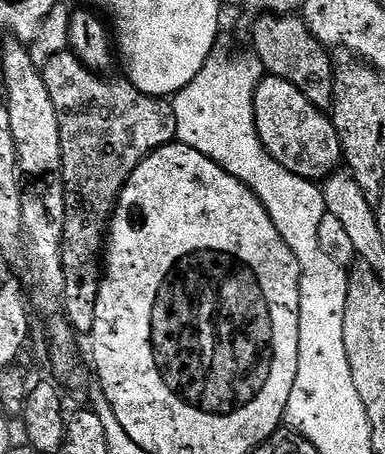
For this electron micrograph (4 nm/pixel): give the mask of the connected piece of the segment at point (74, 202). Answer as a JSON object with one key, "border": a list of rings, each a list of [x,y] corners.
{"border":[[[72,51],[66,53],[57,53],[49,62],[44,62],[43,72],[45,74],[45,82],[47,83],[47,91],[51,91],[51,103],[55,103],[55,111],[59,115],[59,127],[61,128],[61,138],[63,139],[63,163],[61,164],[61,178],[65,184],[65,202],[67,203],[67,215],[63,223],[63,243],[61,244],[61,254],[63,255],[63,279],[65,280],[65,295],[63,298],[63,309],[66,309],[68,320],[74,326],[80,327],[81,324],[92,322],[93,308],[97,302],[97,292],[101,286],[103,276],[103,250],[107,245],[107,234],[109,231],[109,222],[113,220],[113,209],[117,205],[119,195],[123,191],[123,187],[127,183],[127,179],[135,171],[135,167],[139,167],[139,163],[143,163],[143,159],[147,159],[149,153],[154,153],[159,147],[170,144],[177,136],[177,124],[175,123],[175,115],[173,114],[173,106],[166,98],[152,97],[143,91],[139,91],[128,79],[120,79],[121,81],[108,81],[105,75],[100,72],[91,70],[77,58],[77,54]]]}

